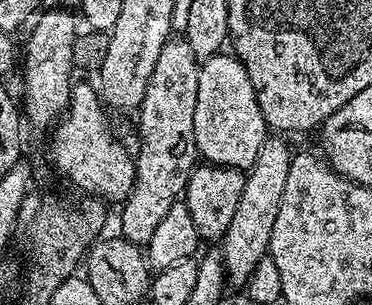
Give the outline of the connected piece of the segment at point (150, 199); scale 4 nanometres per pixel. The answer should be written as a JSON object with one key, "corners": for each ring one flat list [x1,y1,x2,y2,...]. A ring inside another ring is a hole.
{"corners":[[172,36,168,38,165,48,161,48,153,76,149,76,145,96,137,111,139,134,143,137,143,143,135,158,135,183,121,203,123,211,119,214,118,233,134,246,146,247,157,224,161,224,161,219,169,213,169,208,173,208,173,204,182,199,189,176,196,168,193,108,197,105,200,65,200,59,193,56,193,48,189,48,186,37]]}

